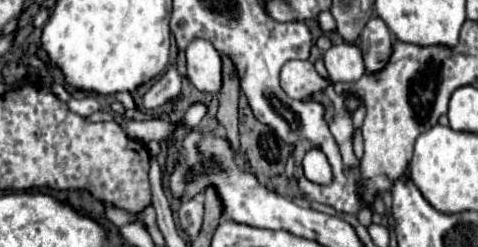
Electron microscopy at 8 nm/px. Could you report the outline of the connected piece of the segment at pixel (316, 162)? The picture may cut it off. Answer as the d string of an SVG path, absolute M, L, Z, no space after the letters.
M310 150L306 156L304 156L304 174L308 180L316 182L316 184L328 184L332 182L332 170L330 170L330 164L326 160L326 156L318 150Z

